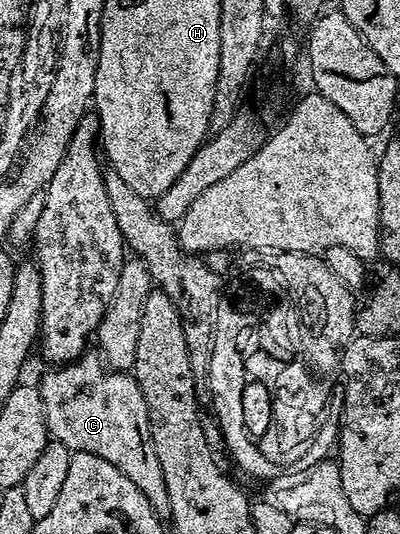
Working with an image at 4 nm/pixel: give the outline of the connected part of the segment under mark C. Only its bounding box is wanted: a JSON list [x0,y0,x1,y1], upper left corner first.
[37,352,170,515]

